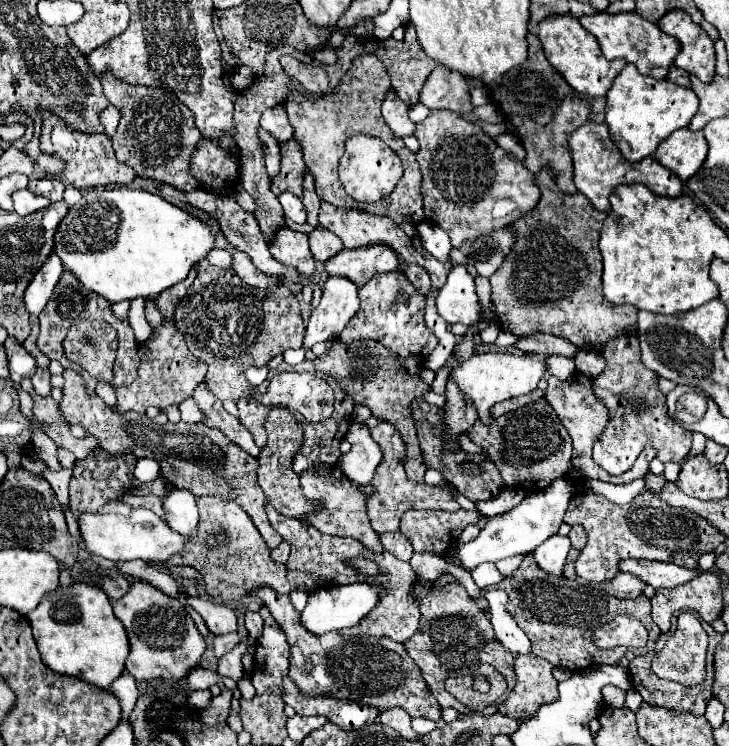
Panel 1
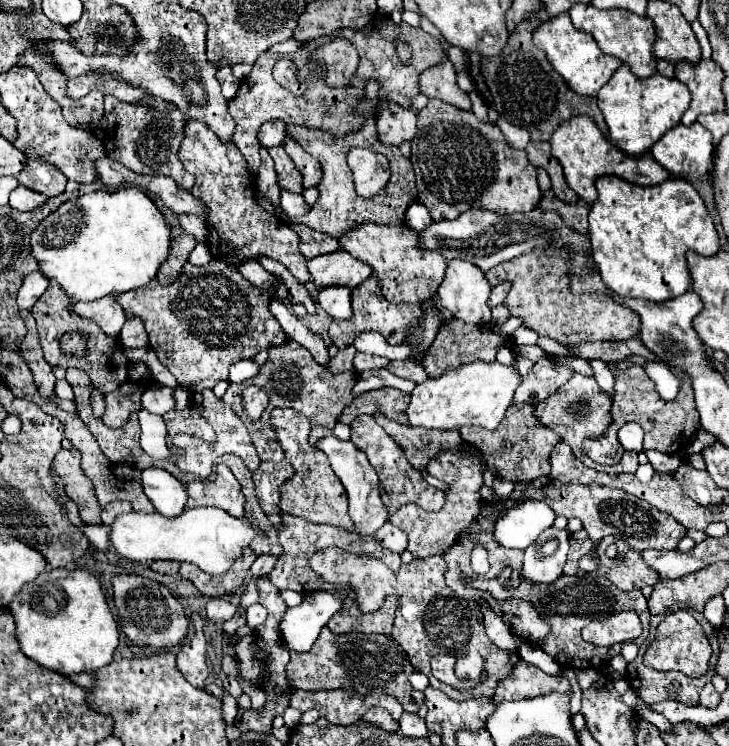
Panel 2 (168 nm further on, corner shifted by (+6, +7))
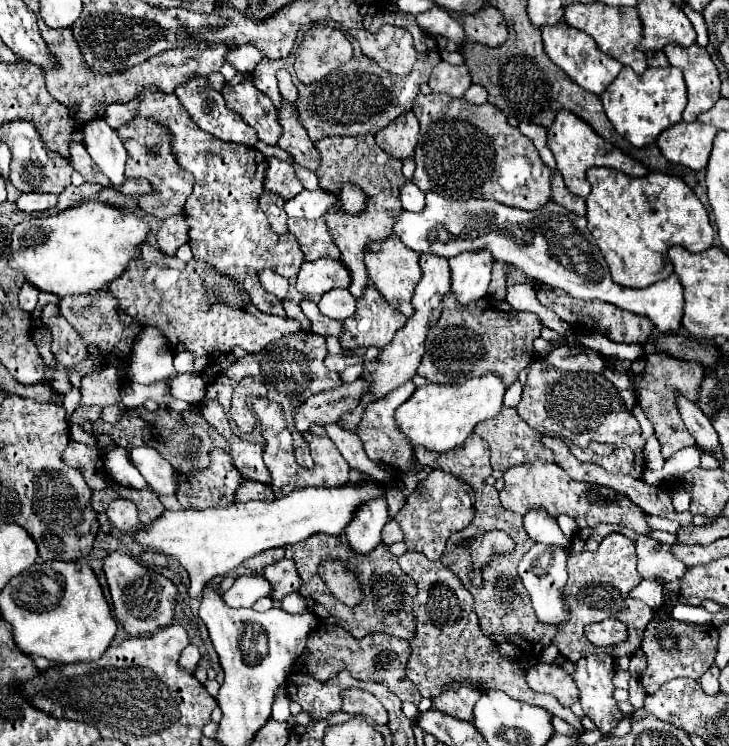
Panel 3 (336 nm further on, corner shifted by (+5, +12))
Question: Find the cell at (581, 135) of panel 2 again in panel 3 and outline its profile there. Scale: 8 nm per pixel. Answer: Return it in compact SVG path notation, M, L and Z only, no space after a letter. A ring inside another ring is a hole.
M561 110L555 116L555 122L549 128L549 132L547 132L547 146L553 152L553 158L557 162L557 172L563 176L565 186L573 194L583 196L583 198L591 190L591 186L589 186L589 182L585 178L585 172L591 166L607 166L607 168L613 168L613 170L621 170L621 172L625 172L629 176L643 176L643 174L647 174L647 168L641 162L625 156L619 148L615 148L609 142L601 140L599 134L587 122L583 122L579 116L575 116L573 112L567 112L567 110Z

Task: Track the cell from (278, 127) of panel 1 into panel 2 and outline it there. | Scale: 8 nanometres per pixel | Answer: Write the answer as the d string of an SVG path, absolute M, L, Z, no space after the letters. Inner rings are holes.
M266 121L258 131L258 139L264 147L276 147L284 141L284 137L286 133L282 121Z

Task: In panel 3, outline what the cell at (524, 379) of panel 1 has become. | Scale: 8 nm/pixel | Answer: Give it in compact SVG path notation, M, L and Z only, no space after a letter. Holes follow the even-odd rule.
M485 374L471 378L465 384L427 384L417 388L415 394L395 410L397 428L409 438L411 446L423 446L431 452L449 452L461 446L473 432L475 424L495 416L503 408L505 386L499 376Z

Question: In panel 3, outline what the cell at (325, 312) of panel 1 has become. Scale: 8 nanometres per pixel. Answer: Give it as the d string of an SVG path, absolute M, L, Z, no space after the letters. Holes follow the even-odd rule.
M335 288L327 294L323 294L323 298L319 300L319 308L325 316L335 318L335 320L345 320L351 314L355 314L355 296L351 296L349 290L341 290Z

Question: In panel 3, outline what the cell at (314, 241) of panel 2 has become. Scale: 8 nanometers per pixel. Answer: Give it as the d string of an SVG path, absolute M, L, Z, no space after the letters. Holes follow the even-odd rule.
M289 218L287 226L289 226L289 232L297 238L305 254L305 260L319 260L319 258L339 260L339 248L335 246L323 218L319 220Z

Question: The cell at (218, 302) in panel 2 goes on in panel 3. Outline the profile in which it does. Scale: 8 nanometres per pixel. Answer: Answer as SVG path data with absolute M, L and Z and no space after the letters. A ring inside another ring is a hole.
M147 242L139 246L139 252L141 252L141 258L131 260L127 270L109 284L109 290L115 294L121 308L133 320L139 320L139 324L143 324L143 326L159 324L159 328L163 328L163 334L169 338L169 342L175 350L181 350L181 348L189 350L195 356L197 370L203 370L219 354L231 352L233 346L241 346L245 352L259 352L269 342L303 330L301 322L297 322L297 320L289 320L285 316L269 316L269 314L263 314L261 310L257 310L251 304L249 296L237 288L237 284L227 280L227 276L219 276L217 272L211 272L211 266L207 266L207 264L201 264L197 260L181 262L179 258L167 256Z

